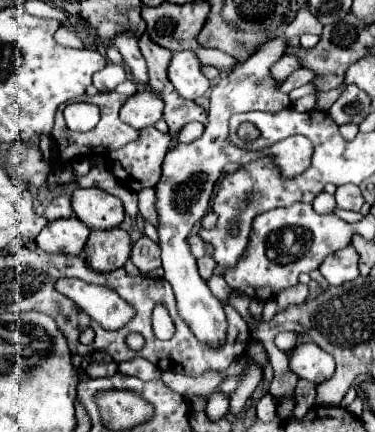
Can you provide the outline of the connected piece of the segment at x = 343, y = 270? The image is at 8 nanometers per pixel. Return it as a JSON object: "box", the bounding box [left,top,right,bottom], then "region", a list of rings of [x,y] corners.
{"box":[319,244,359,286],"region":[[[349,244],[345,248],[337,250],[335,254],[331,254],[329,258],[325,258],[325,262],[319,266],[319,270],[321,270],[323,278],[331,286],[341,286],[343,282],[349,282],[349,280],[359,276],[359,258],[357,258],[357,252]]]}

